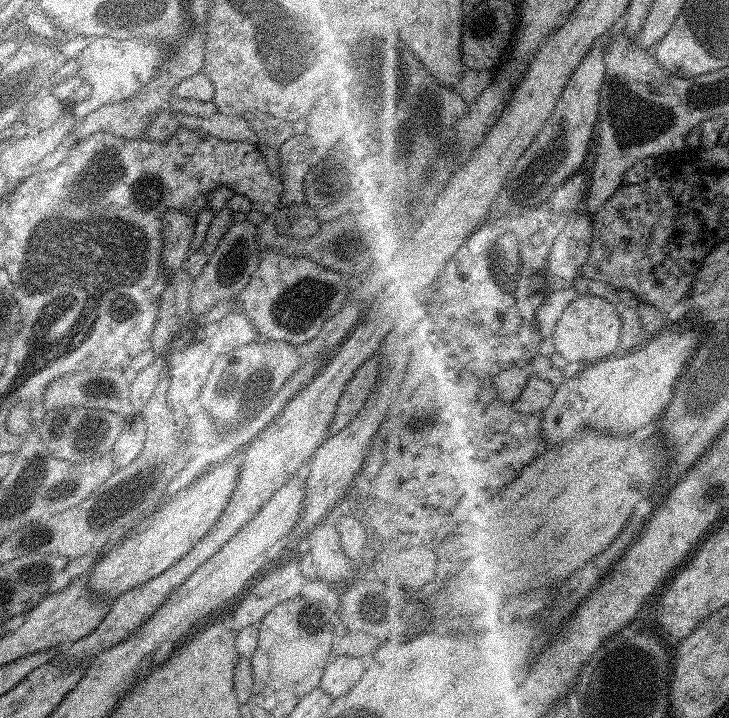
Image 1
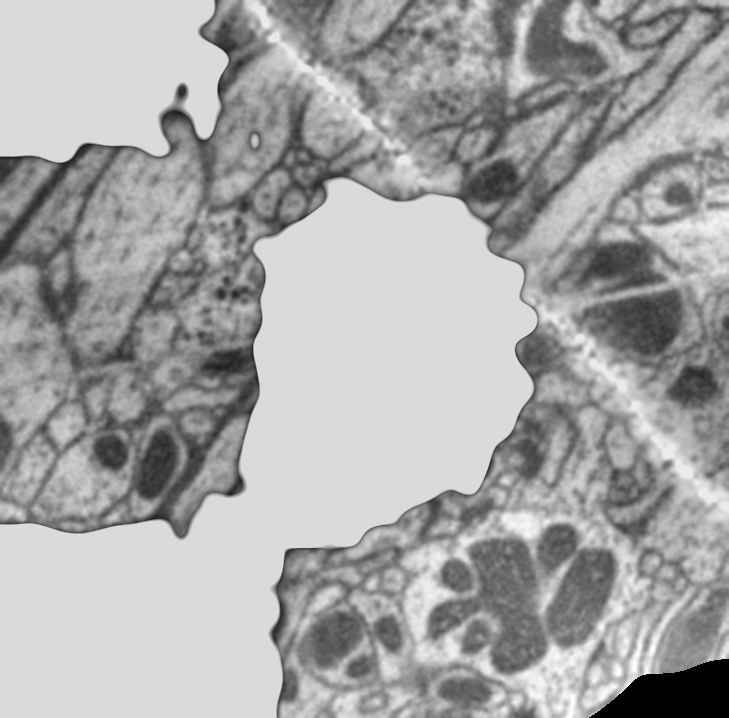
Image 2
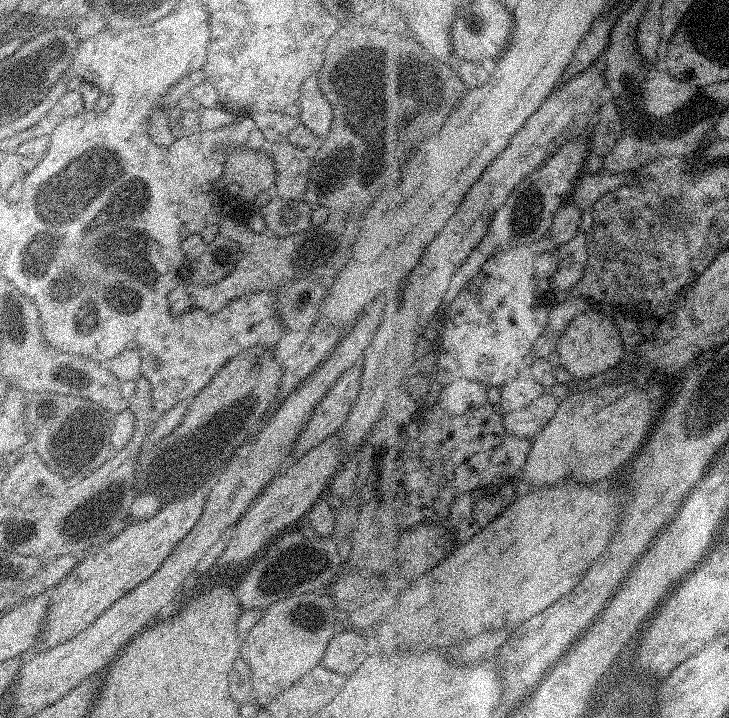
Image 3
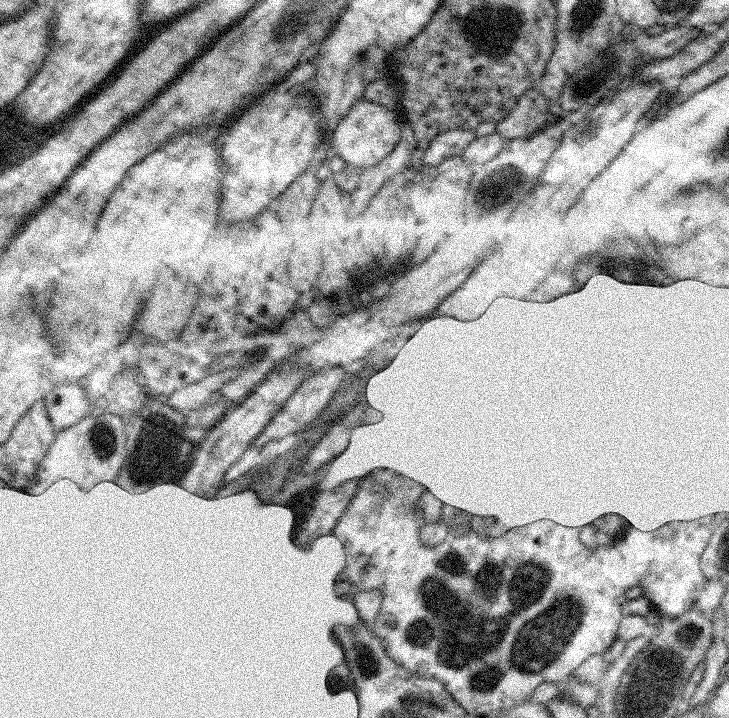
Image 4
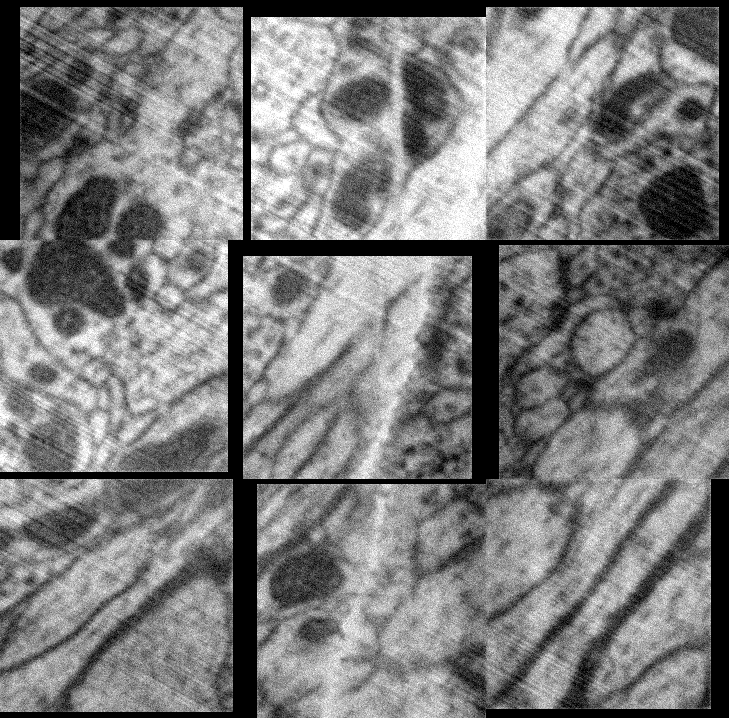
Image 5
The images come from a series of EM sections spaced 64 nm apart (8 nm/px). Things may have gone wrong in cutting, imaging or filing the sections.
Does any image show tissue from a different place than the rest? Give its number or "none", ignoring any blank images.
none

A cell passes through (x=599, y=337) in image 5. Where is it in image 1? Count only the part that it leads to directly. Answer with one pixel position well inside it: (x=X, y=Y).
(x=592, y=329)

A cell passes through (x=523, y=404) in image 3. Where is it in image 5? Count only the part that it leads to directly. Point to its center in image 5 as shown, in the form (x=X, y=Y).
(x=541, y=387)

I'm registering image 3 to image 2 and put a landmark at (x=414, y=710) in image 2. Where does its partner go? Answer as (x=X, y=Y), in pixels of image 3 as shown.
(x=0, y=367)

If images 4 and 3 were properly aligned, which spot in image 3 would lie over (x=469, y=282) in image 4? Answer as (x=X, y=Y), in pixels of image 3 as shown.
(x=431, y=236)

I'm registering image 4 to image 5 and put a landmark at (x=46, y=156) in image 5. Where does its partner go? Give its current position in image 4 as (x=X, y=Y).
(x=603, y=674)

